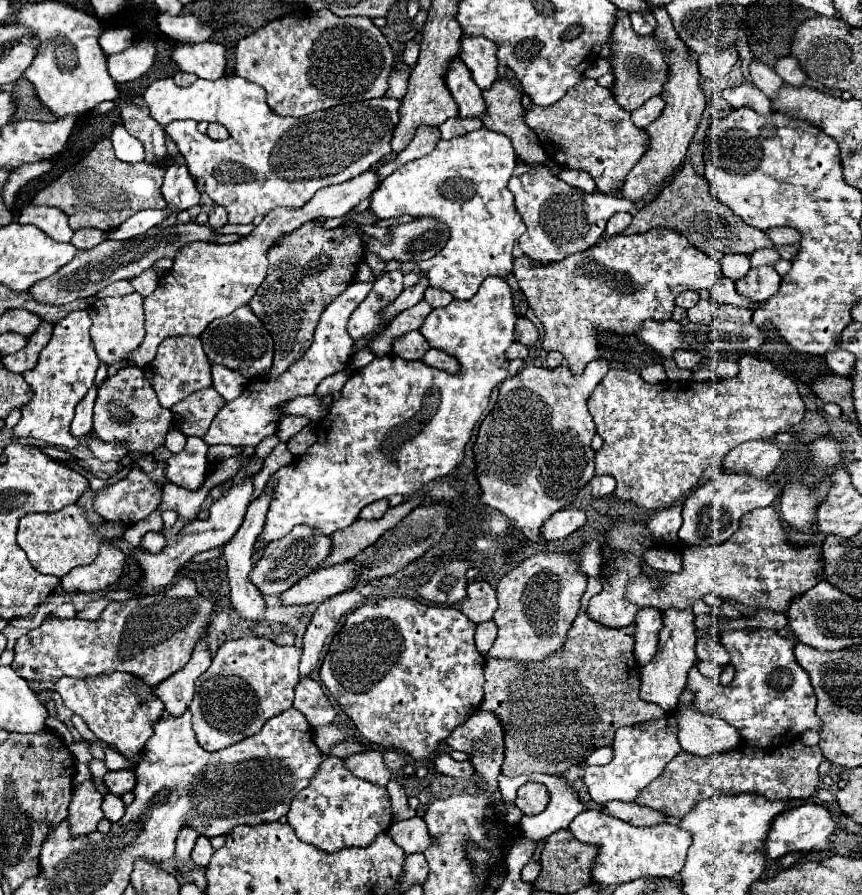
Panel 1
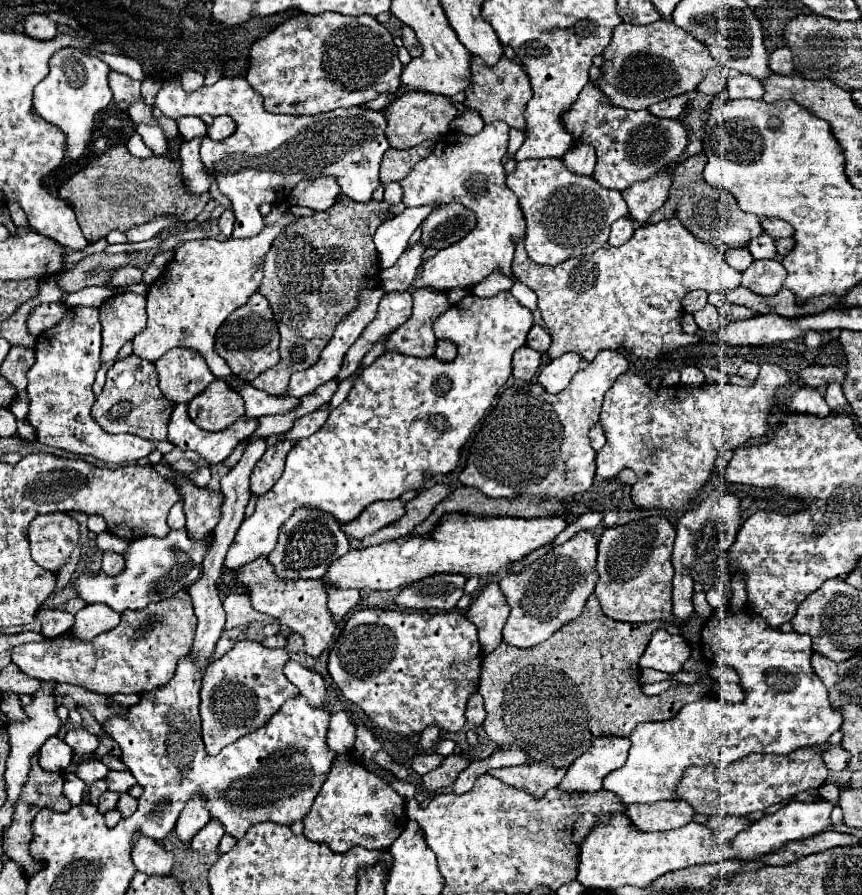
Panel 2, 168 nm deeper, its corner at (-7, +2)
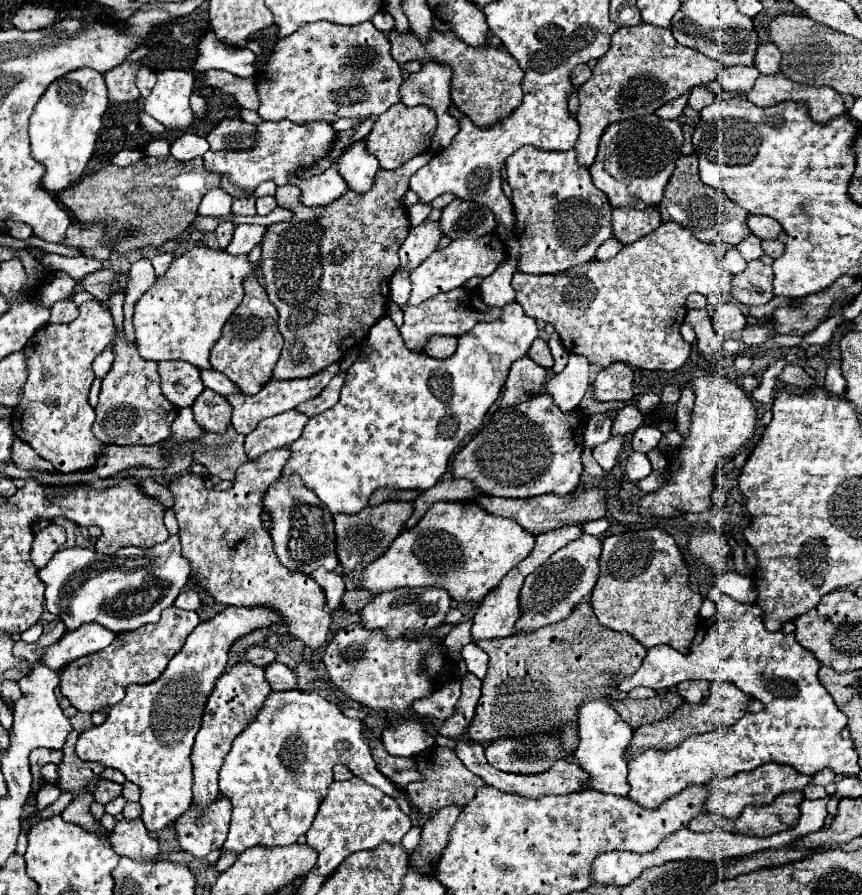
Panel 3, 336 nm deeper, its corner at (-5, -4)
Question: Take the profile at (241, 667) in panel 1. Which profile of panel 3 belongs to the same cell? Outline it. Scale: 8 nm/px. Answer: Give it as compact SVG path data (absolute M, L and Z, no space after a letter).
M244 657L238 659L216 681L216 687L206 701L202 727L200 727L194 747L192 747L192 765L194 765L194 787L192 787L194 803L192 805L196 811L208 809L212 805L212 801L216 801L218 771L222 767L222 761L224 761L226 753L230 751L234 737L238 737L256 719L256 713L264 707L264 701L270 693L272 693L272 687L268 685L268 681L264 677L264 667L248 665L248 661L244 661Z

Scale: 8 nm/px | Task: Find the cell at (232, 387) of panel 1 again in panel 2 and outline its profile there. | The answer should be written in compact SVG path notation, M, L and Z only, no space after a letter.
M284 213L274 227L264 227L264 231L250 239L196 239L178 247L174 259L162 269L146 293L148 323L146 329L134 337L134 355L154 363L174 347L194 349L206 359L218 379L238 381L226 361L214 351L214 335L226 317L242 307L250 293L258 291L266 251L276 235L294 219L294 215Z

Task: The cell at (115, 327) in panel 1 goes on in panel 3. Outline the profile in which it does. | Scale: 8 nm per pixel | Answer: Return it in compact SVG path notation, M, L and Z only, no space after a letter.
M114 331L114 339L112 339L112 343L94 359L94 375L96 377L104 377L108 371L110 371L110 365L112 365L112 361L114 361L114 343L116 343L116 339L120 337L120 331Z

